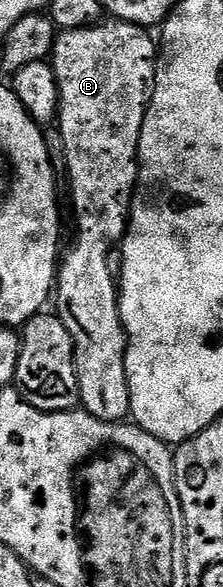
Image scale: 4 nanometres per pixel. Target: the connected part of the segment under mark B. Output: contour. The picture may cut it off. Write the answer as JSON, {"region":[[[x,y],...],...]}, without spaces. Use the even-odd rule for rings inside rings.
{"region":[[[107,18],[98,26],[92,28],[73,29],[64,31],[56,39],[55,47],[49,57],[49,63],[55,69],[55,81],[59,87],[59,114],[57,127],[65,138],[65,152],[68,154],[67,176],[71,180],[71,204],[75,207],[75,241],[71,249],[66,249],[61,263],[57,269],[57,300],[59,308],[57,314],[65,322],[69,334],[75,343],[75,373],[79,379],[79,398],[82,411],[88,412],[93,418],[123,422],[131,416],[131,399],[129,398],[129,382],[125,374],[125,354],[127,353],[127,331],[123,329],[123,319],[119,313],[119,289],[117,276],[113,271],[113,264],[107,259],[111,256],[111,247],[122,245],[123,237],[127,234],[127,219],[131,216],[131,199],[135,197],[135,183],[139,177],[139,139],[141,126],[145,122],[147,103],[151,101],[151,92],[155,88],[155,69],[157,67],[157,40],[151,37],[148,29],[140,24],[130,24],[124,20]]]}

